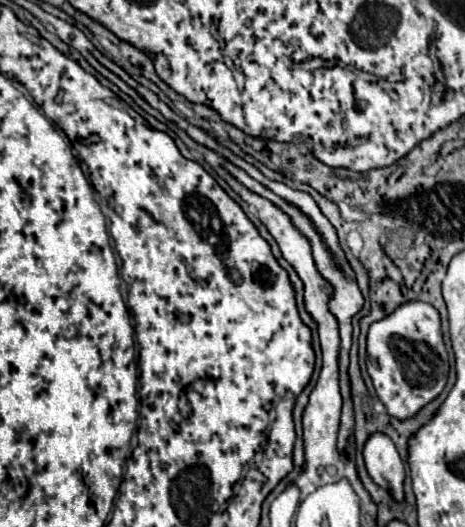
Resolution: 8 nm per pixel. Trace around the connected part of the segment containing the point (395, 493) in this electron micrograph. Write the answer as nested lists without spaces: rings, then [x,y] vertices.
[[[373,432],[373,436],[369,436],[369,440],[365,442],[363,448],[363,458],[365,458],[365,466],[369,476],[387,492],[391,492],[391,496],[395,500],[403,500],[403,478],[405,478],[405,470],[403,470],[403,462],[399,458],[399,452],[395,448],[395,444],[389,440],[389,436],[385,436],[383,432]]]

